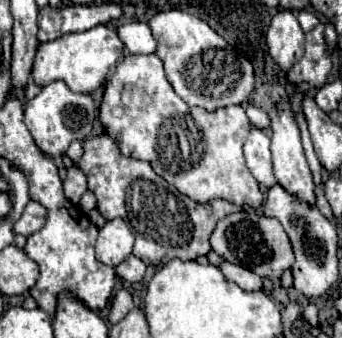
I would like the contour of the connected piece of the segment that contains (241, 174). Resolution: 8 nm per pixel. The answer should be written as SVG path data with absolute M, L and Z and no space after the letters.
M127 54L115 68L115 74L107 80L103 102L99 106L99 122L103 124L105 132L117 142L121 154L133 156L137 160L149 162L161 178L173 184L181 194L193 198L195 202L211 202L215 198L233 202L233 204L247 204L259 208L263 204L263 194L259 190L257 180L249 172L243 156L243 144L249 136L251 124L241 106L225 106L221 110L201 110L197 106L185 104L171 88L165 78L163 62L155 54Z

